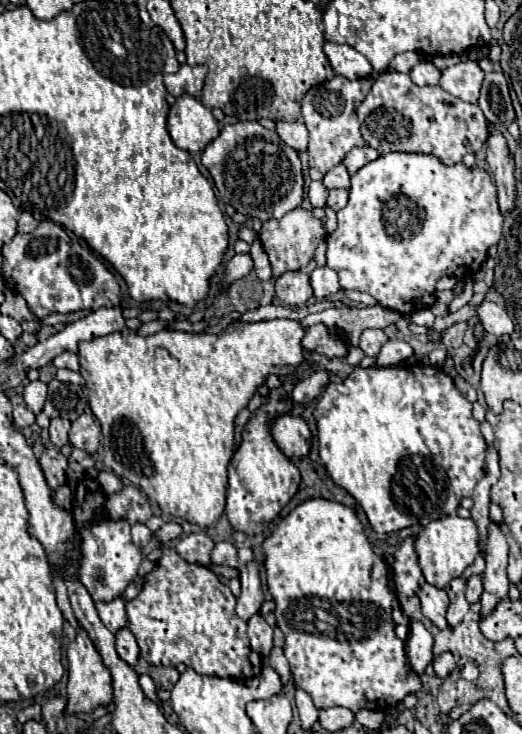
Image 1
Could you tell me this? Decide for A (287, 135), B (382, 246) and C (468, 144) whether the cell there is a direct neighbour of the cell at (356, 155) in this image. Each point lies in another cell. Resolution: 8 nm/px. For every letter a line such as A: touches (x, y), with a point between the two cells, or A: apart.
A: apart
B: touches (365, 164)
C: touches (373, 148)

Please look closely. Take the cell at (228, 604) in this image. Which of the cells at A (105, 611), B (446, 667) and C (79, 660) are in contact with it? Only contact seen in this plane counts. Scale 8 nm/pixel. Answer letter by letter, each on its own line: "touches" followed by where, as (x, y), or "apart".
A: touches (126, 615)
B: apart
C: apart

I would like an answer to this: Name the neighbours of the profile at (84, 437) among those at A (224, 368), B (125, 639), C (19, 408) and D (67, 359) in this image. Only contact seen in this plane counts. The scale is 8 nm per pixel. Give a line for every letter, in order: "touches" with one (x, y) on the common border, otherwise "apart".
A: touches (100, 427)
B: apart
C: apart
D: apart

